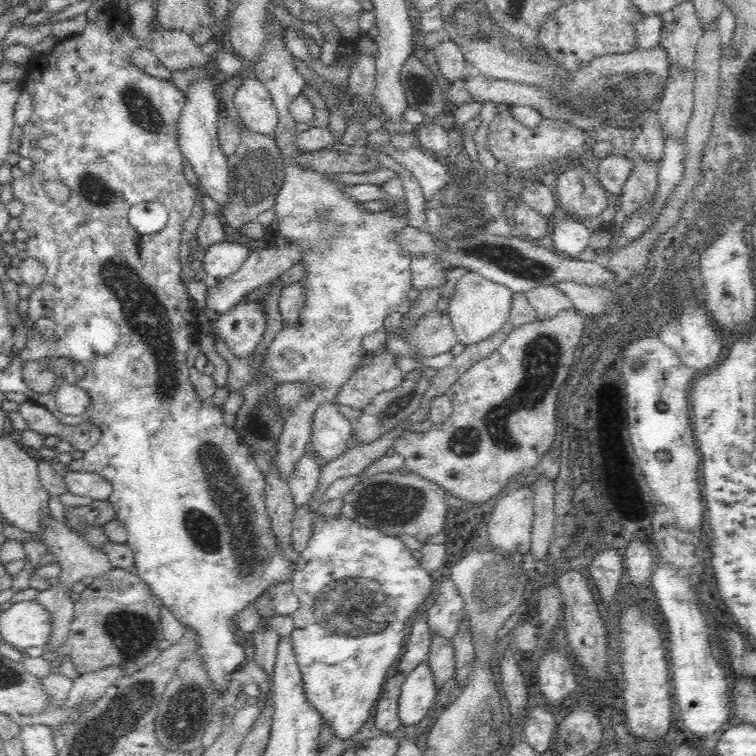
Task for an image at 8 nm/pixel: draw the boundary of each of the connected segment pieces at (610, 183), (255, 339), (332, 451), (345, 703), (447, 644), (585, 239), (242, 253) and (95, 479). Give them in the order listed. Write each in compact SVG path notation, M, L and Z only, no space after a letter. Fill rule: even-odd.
M610 154L604 160L600 160L594 174L601 188L609 196L612 196L612 198L614 196L621 197L626 182L630 180L632 168L634 168L634 165L628 160L628 156L620 157Z
M240 302L210 324L213 338L220 338L234 356L246 357L256 350L266 332L264 303Z
M336 403L320 405L312 415L309 449L327 464L348 450L346 443L352 434L353 422L346 419Z
M340 513L336 516L328 516L328 514L321 514L314 522L312 529L312 536L308 541L308 546L300 553L298 560L295 562L295 571L291 580L292 589L299 600L299 607L292 615L294 628L291 633L291 644L293 647L293 653L296 657L296 663L299 667L302 675L302 682L304 683L304 693L308 697L308 701L313 708L318 710L318 713L322 715L322 720L327 723L334 735L340 737L342 741L346 741L346 745L352 746L352 738L354 734L358 734L358 731L370 713L374 704L377 704L377 700L381 695L384 683L388 679L388 670L392 668L392 664L398 659L398 654L406 642L406 622L410 620L415 614L418 614L424 606L424 602L430 600L430 594L432 594L432 584L434 584L433 576L430 572L424 570L420 566L419 561L414 559L414 556L399 537L390 536L378 529L368 527L368 525L362 525L358 521L348 519L348 517L342 517Z
M432 636L427 661L434 677L434 685L440 690L448 680L455 676L455 653L450 639Z
M576 217L560 218L552 224L552 242L554 250L561 256L575 259L591 240L591 232Z
M221 242L210 246L203 258L203 269L208 276L216 280L224 280L234 274L248 258L250 250L242 244Z
M68 468L61 477L69 492L76 496L88 496L93 501L107 501L113 491L112 485L98 474Z

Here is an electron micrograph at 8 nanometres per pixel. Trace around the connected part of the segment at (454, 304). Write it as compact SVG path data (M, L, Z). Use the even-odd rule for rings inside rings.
M469 271L461 276L457 280L454 295L446 309L457 336L457 342L472 345L496 334L512 312L512 295L513 292L507 286L492 282L477 272Z

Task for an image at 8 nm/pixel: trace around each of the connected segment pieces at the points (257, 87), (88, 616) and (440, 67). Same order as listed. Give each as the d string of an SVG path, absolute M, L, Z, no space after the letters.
M246 73L234 94L233 103L248 130L272 136L279 112L268 89L253 74Z
M112 567L107 573L96 577L91 584L81 587L80 590L80 598L73 604L73 616L66 638L67 642L54 652L57 655L56 660L61 662L63 657L70 656L76 672L82 676L102 670L102 668L110 668L110 666L123 668L123 676L130 676L146 668L148 664L156 660L156 657L160 656L158 642L164 640L159 617L161 602L133 569Z
M448 39L440 41L433 50L437 60L435 70L442 72L442 76L450 83L463 78L467 62L458 44Z

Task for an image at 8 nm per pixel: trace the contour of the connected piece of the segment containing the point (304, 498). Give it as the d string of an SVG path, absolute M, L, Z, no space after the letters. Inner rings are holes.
M302 454L302 458L287 480L293 496L293 503L297 508L304 506L312 498L320 473L321 466L315 462L315 458L312 455Z

